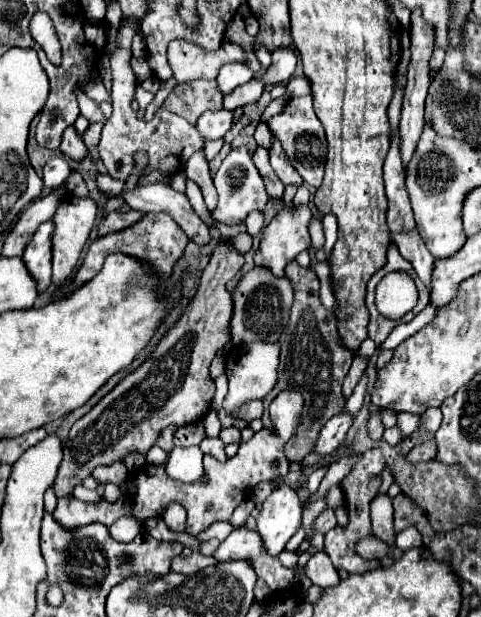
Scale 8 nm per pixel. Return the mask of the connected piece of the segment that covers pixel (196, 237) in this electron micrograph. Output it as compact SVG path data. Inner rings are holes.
M149 184L135 190L123 190L121 194L133 210L167 212L183 228L191 242L199 246L209 242L209 230L191 208L185 192L177 192L167 184Z

